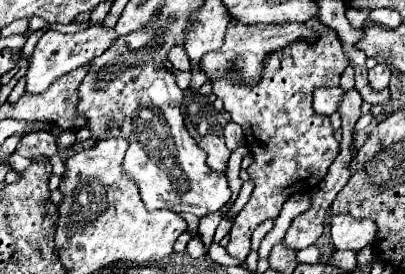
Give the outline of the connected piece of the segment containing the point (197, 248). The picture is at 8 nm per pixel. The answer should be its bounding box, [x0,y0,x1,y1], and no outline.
[186,237,206,257]

